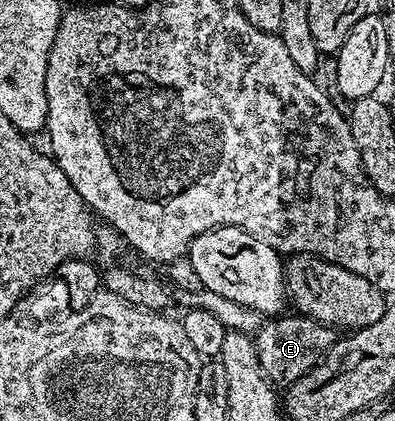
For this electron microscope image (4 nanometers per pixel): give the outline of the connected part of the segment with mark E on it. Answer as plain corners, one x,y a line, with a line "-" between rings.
285,313
262,322
261,327
252,336
262,374
270,381
285,379
286,384
294,383
312,367
322,362
325,354
333,348
339,338
334,328
326,327
324,323
315,321
310,315
289,314

